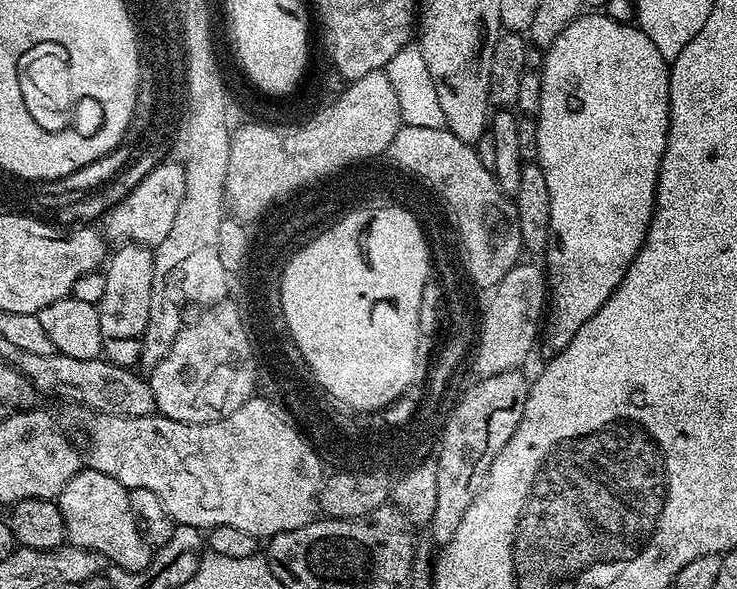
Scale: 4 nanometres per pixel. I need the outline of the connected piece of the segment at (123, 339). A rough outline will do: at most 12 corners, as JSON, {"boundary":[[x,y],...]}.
{"boundary":[[124,242],[103,269],[102,356],[140,364],[154,252]]}

